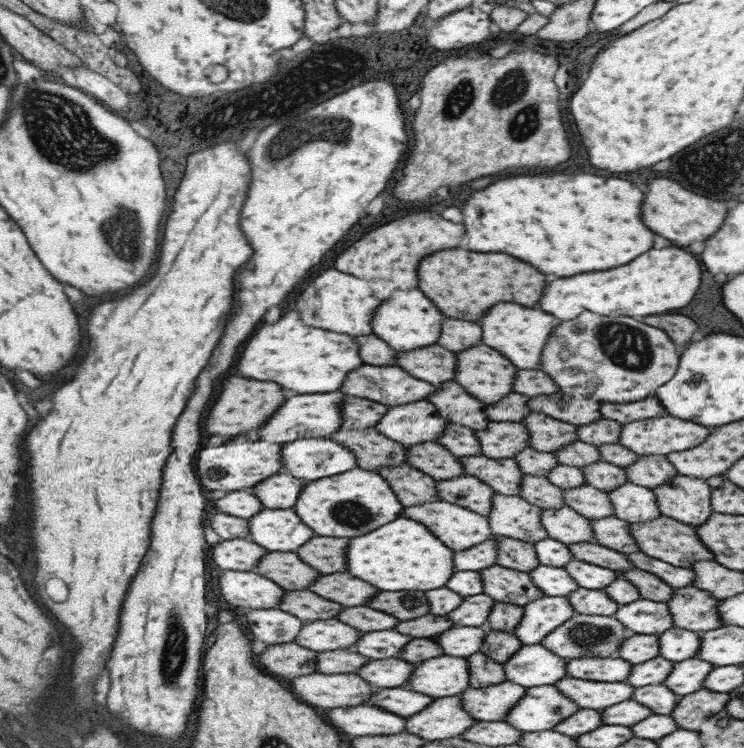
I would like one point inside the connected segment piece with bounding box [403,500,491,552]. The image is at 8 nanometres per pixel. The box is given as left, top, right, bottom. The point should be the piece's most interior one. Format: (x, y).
(457, 528)

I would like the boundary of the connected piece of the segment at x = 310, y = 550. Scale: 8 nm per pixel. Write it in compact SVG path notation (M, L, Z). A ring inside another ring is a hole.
M311 538L295 552L305 564L321 574L345 570L345 538Z

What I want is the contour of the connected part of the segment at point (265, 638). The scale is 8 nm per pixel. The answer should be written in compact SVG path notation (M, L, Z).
M277 608L249 609L245 614L245 624L251 638L261 640L266 645L291 642L301 628L297 618Z

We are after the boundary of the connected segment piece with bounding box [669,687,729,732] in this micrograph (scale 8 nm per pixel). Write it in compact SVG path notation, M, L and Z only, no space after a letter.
M699 688L679 697L669 716L678 728L698 732L698 726L716 712L723 711L728 693Z

